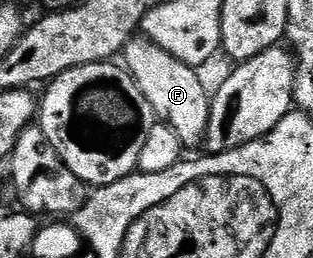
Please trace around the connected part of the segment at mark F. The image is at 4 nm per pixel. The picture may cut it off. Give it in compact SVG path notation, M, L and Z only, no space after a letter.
M134 38L126 44L123 64L135 78L139 90L143 90L143 98L151 102L154 117L173 130L186 149L200 145L209 125L211 95L199 83L197 69L179 62L179 58L144 38Z

